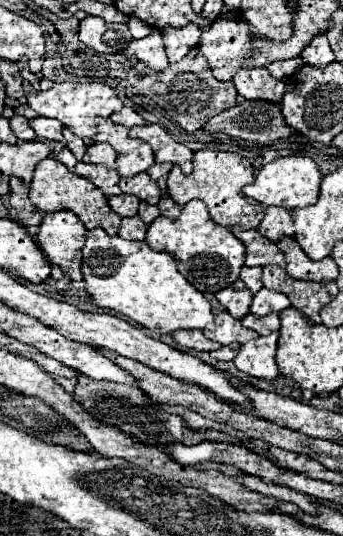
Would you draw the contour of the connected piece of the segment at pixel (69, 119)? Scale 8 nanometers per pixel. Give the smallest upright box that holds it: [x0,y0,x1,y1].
[28,83,122,137]

